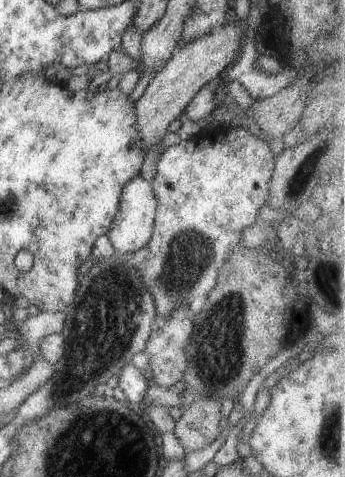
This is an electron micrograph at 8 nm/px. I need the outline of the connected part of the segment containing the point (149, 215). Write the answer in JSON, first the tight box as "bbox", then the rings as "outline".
{"bbox":[108,176,157,255],"outline":[[[142,176],[132,178],[124,184],[119,202],[119,209],[108,232],[113,248],[118,253],[131,255],[148,245],[154,230],[154,219],[157,211],[157,198],[154,188]]]}

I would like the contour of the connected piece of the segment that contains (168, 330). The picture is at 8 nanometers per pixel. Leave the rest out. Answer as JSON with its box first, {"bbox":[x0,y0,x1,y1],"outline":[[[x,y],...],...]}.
{"bbox":[144,308,194,387],"outline":[[[176,308],[168,318],[155,320],[155,325],[144,352],[148,352],[150,357],[150,366],[153,372],[153,380],[160,386],[170,387],[181,380],[188,368],[188,354],[186,346],[190,344],[194,323],[192,321],[192,312],[186,308]]]}

